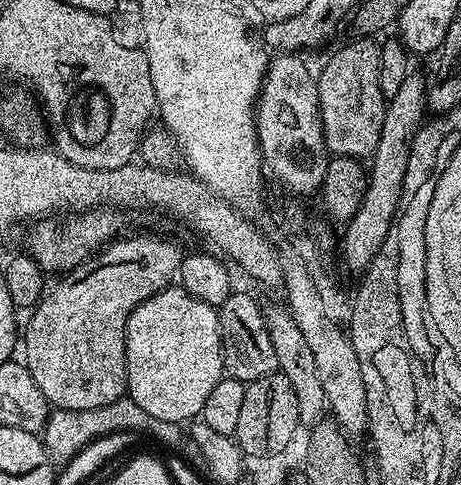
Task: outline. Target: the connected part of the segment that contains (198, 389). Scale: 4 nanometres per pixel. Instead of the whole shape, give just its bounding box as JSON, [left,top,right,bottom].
[126,287,223,423]

